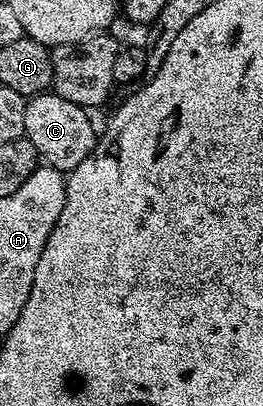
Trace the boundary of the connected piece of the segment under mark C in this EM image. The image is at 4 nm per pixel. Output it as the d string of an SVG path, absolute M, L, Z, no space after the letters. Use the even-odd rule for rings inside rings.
M55 92L33 94L27 99L25 130L23 137L28 138L39 157L47 165L61 172L70 172L90 156L96 146L98 130L92 127L88 119L89 111L70 100L62 100Z

